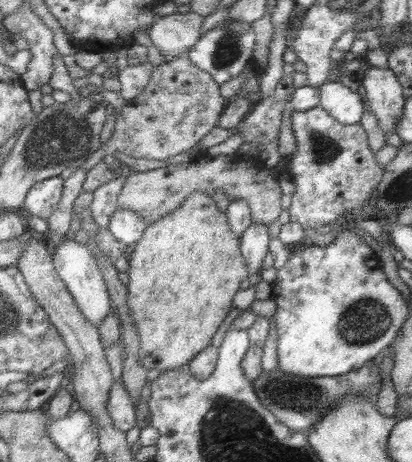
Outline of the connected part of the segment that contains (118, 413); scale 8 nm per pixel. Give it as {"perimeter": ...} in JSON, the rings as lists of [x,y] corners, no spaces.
{"perimeter":[[[114,381],[110,395],[108,395],[108,403],[106,403],[106,409],[111,416],[113,426],[123,432],[136,427],[135,407],[136,405],[126,391],[123,381]]]}

